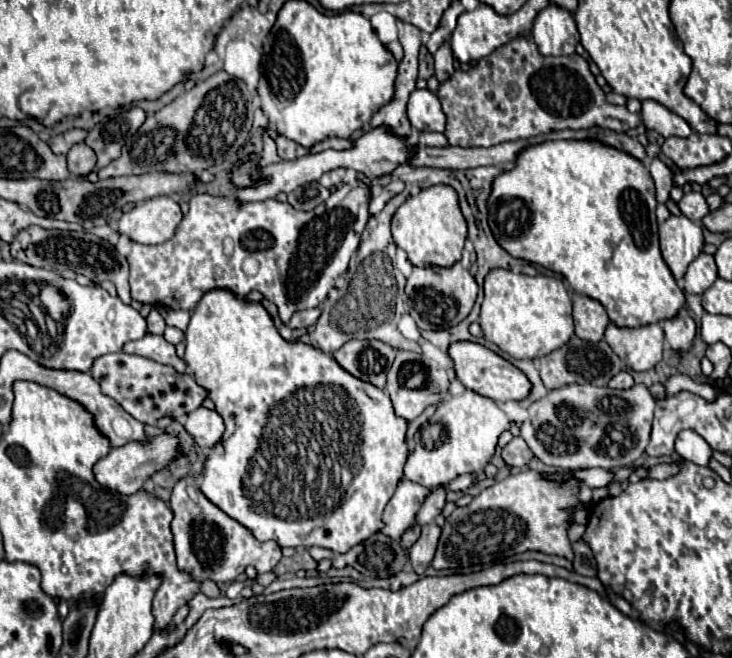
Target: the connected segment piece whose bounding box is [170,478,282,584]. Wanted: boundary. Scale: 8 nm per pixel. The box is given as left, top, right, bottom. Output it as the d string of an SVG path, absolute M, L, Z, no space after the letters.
M182 478L176 482L170 496L170 508L174 510L172 534L178 568L190 572L198 582L204 582L208 578L216 584L234 582L240 574L244 574L248 566L254 566L260 574L270 572L282 558L280 546L276 542L256 540L248 528L214 506L200 492L196 478Z

